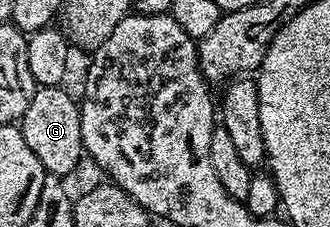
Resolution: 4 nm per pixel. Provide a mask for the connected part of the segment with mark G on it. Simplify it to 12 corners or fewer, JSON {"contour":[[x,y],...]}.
{"contour":[[42,85],[18,128],[45,174],[85,160],[80,107]]}

